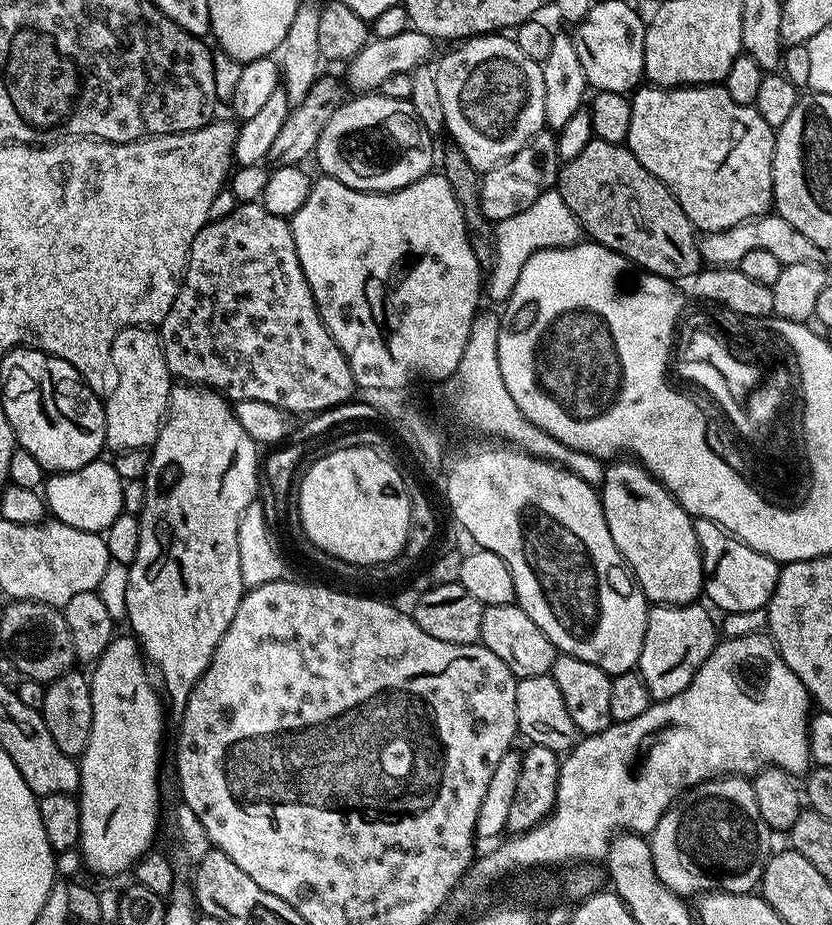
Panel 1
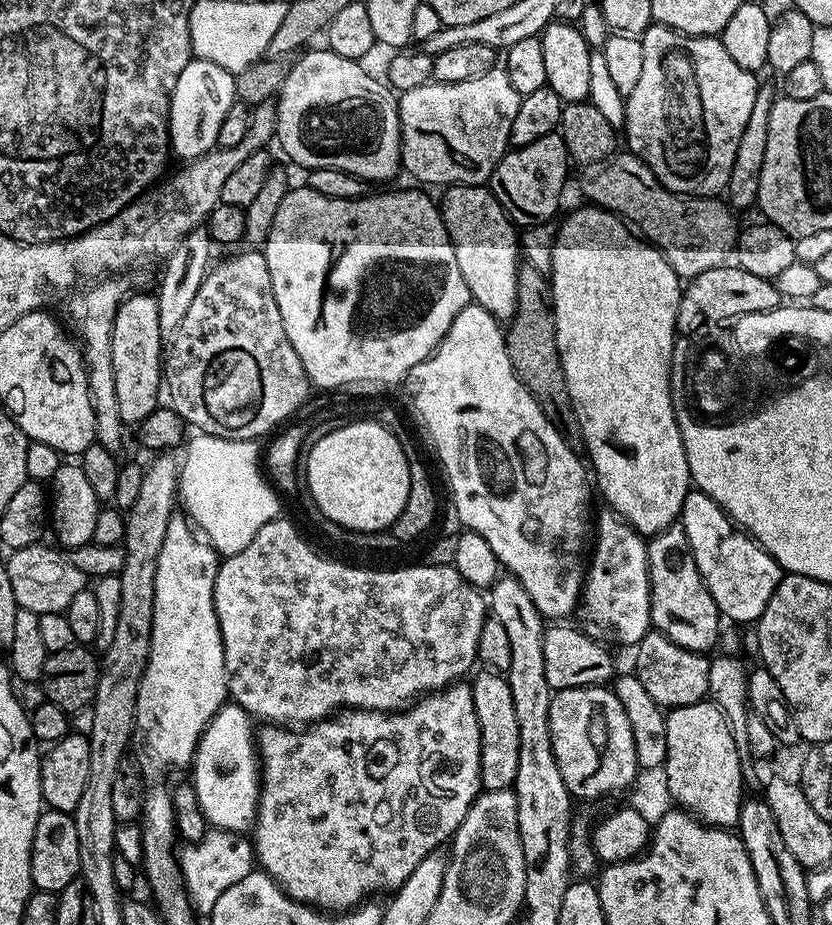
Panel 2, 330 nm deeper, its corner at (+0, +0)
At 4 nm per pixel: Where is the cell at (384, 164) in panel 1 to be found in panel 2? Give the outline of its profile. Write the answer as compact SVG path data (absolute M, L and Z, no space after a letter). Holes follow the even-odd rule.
M305 51L301 60L289 67L274 100L275 139L304 170L342 170L369 182L390 179L402 168L397 97L381 81L380 85L363 63L323 51Z

